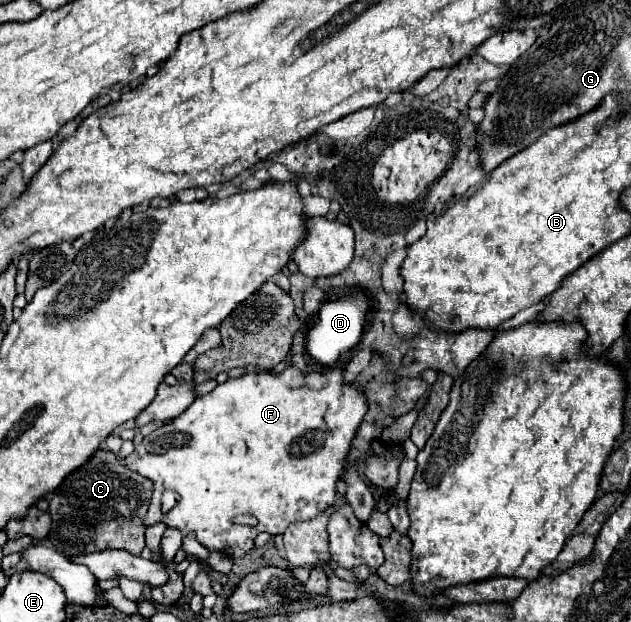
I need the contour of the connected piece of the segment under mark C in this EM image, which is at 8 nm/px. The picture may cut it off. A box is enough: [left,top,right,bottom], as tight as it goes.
[47,450,151,556]

